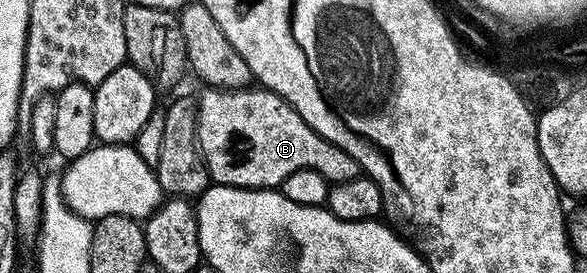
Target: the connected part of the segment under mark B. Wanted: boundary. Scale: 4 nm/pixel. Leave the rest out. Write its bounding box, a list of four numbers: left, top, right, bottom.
[194,88,360,190]

